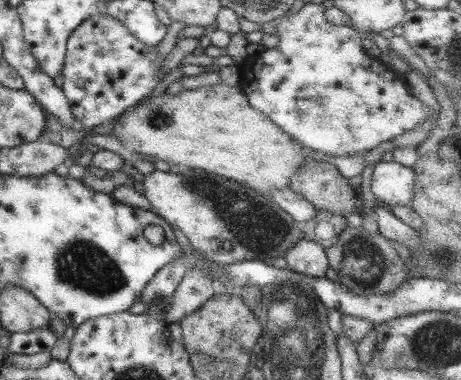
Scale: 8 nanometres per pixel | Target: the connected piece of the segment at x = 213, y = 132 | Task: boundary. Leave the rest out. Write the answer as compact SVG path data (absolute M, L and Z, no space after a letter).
M222 84L204 85L202 87L196 87L193 89L182 89L177 95L161 94L156 97L148 98L142 104L136 104L120 112L114 119L111 126L111 135L122 143L130 145L133 151L137 154L148 155L152 158L156 158L160 161L166 162L167 164L172 163L178 165L186 170L193 170L195 172L205 171L206 173L212 173L229 179L230 181L236 181L239 184L244 184L249 188L255 189L257 192L268 192L272 188L282 189L288 188L289 177L296 173L300 169L300 165L306 161L308 157L304 157L305 153L309 152L306 147L294 141L289 135L286 135L281 131L280 128L276 127L264 114L261 114L257 109L254 109L247 100L243 91L239 85L236 86L225 86Z

